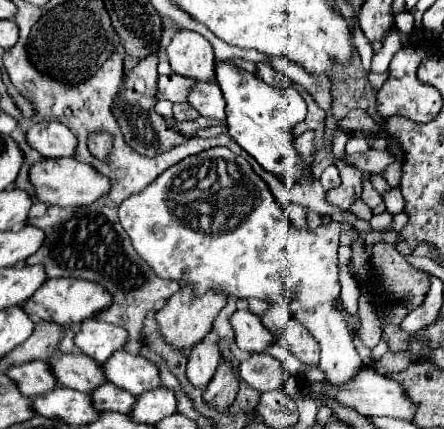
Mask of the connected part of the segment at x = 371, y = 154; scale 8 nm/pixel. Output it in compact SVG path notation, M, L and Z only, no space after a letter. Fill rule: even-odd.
M369 148L365 154L353 154L345 156L345 160L359 168L363 174L381 174L389 164L393 164L395 156L389 150L373 150Z

